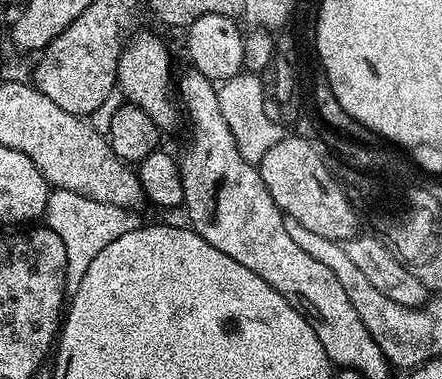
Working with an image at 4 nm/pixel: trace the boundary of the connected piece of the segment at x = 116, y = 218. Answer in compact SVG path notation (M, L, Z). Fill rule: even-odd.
M55 189L48 194L45 223L53 233L57 233L57 237L61 237L61 245L65 245L68 292L73 293L77 289L81 277L85 277L89 264L93 262L93 257L97 257L97 253L105 249L105 245L113 245L117 237L125 237L125 233L140 226L141 219L135 214L134 210L95 201L81 193Z

